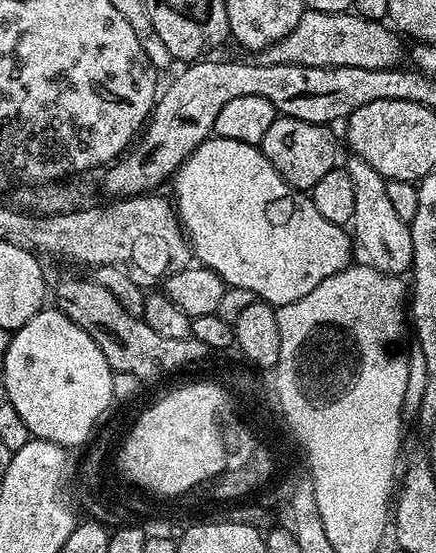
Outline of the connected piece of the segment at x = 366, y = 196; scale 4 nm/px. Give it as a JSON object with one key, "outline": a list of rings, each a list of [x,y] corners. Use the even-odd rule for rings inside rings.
{"outline":[[[355,156],[344,162],[347,175],[355,187],[355,211],[351,222],[351,233],[358,250],[365,252],[364,260],[374,269],[386,275],[408,274],[413,268],[412,231],[410,222],[399,219],[387,196],[387,178],[379,175],[371,163]]]}

